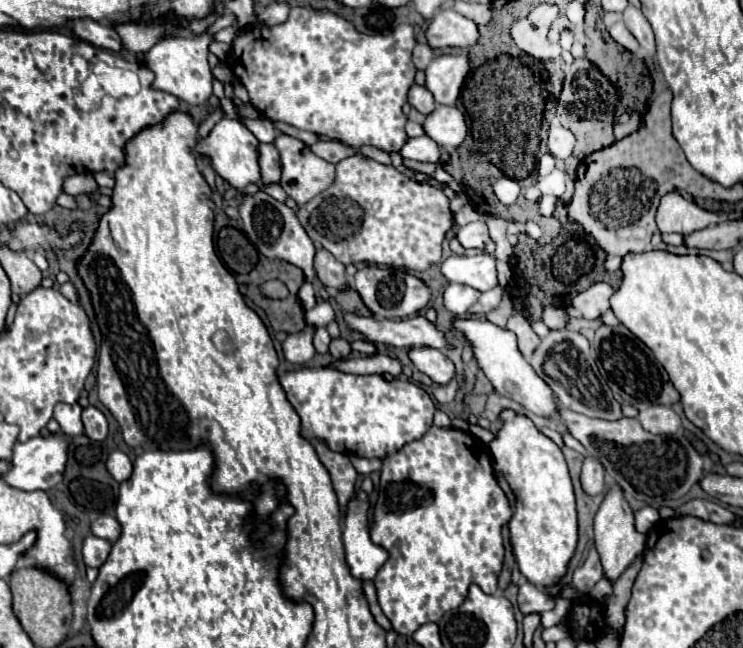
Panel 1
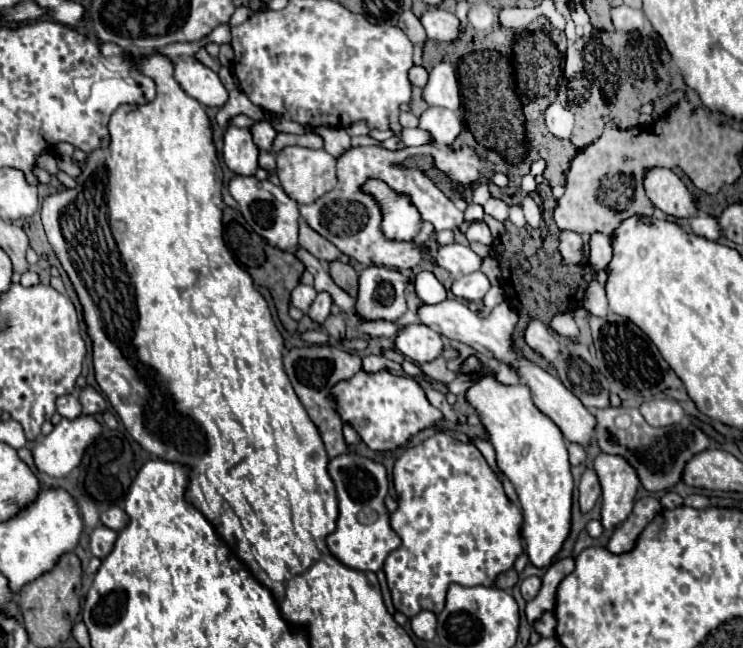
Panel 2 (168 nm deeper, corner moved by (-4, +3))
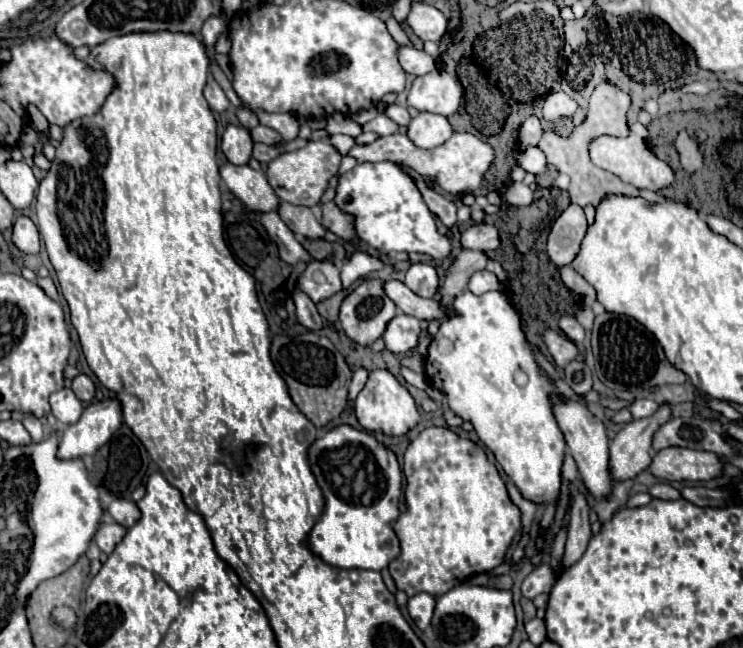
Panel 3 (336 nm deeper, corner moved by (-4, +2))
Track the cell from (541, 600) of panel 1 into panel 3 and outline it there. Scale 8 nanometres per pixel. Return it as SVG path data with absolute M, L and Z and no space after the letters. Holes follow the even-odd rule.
M541 564L539 568L535 568L521 584L521 592L525 598L533 600L535 596L539 596L541 592L549 592L555 584L555 574L551 570L549 564Z

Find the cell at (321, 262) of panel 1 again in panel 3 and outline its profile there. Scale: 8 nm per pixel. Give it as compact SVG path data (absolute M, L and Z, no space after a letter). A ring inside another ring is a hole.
M281 202L277 212L279 212L281 220L289 226L289 230L299 240L321 240L321 238L325 238L325 230L319 224L319 220L315 218L315 214L311 212L311 208Z

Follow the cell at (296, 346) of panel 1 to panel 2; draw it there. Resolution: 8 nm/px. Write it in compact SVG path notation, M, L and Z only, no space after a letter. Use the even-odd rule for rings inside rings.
M319 291L319 293L317 293L317 299L313 301L313 305L311 305L311 309L309 309L307 315L309 315L311 319L315 319L317 323L323 323L325 317L329 315L329 311L331 311L331 305L333 305L331 295L329 295L327 291Z

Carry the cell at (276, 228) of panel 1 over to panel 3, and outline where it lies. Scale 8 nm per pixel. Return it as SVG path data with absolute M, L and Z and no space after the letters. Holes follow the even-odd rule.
M225 164L219 172L229 192L255 214L275 212L279 208L281 200L279 196L275 196L271 184L267 184L263 172L257 172L249 166L235 166L235 164Z

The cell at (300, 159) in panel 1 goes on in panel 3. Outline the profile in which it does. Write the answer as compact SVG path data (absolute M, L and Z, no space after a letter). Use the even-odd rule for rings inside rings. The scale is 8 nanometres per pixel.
M329 140L309 142L307 146L293 152L283 152L273 162L269 162L267 180L283 202L311 208L311 206L319 206L323 194L329 188L329 180L339 170L339 164L341 164L341 154L335 150L335 146Z

